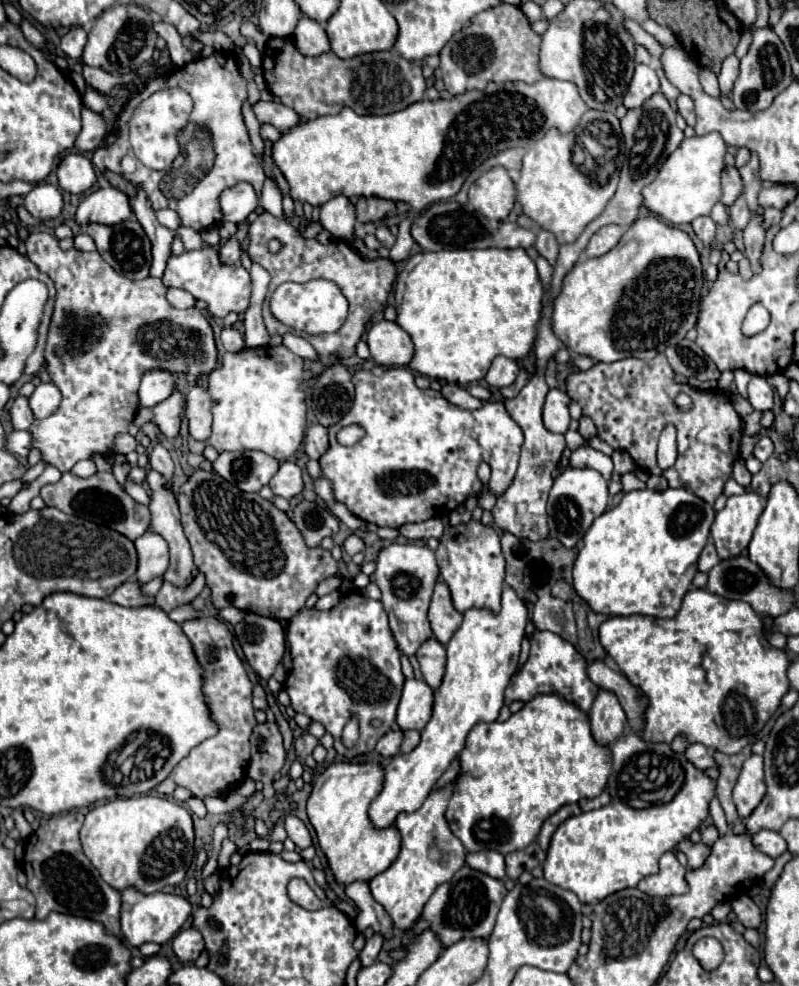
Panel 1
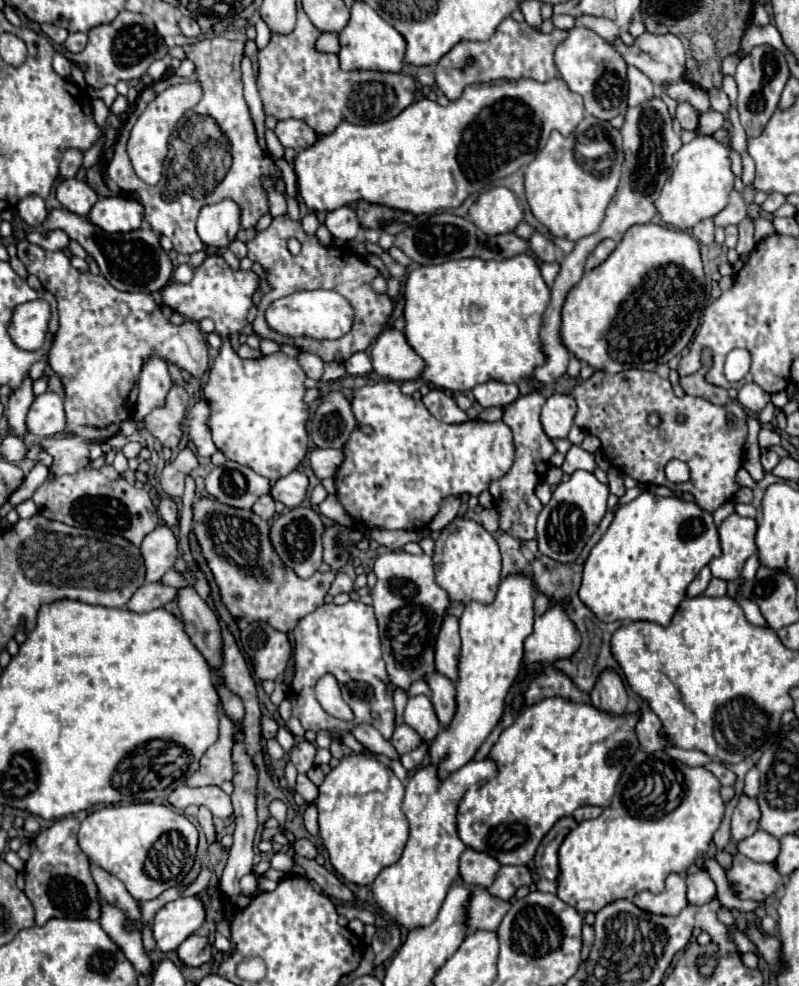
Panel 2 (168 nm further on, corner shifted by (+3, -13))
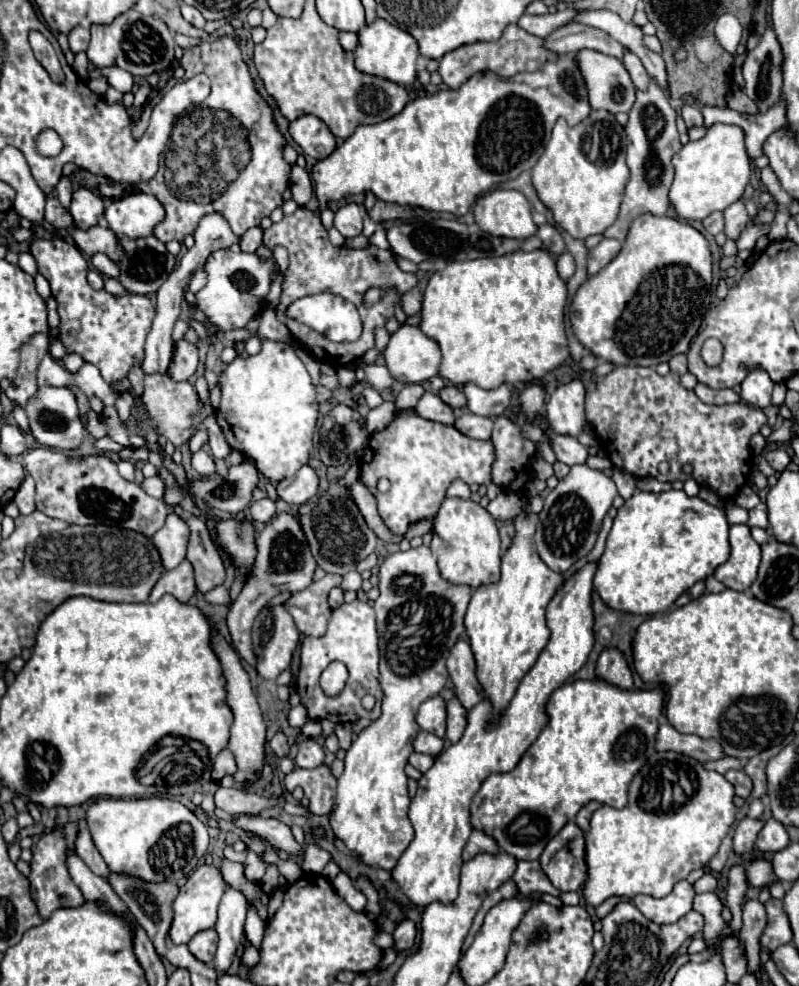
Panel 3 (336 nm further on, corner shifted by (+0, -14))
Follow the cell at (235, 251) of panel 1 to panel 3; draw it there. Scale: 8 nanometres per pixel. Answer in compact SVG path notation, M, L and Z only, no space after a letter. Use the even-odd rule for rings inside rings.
M259 226L255 228L249 228L241 240L239 240L239 246L243 252L255 252L259 246L261 246L261 238L263 238L263 230Z

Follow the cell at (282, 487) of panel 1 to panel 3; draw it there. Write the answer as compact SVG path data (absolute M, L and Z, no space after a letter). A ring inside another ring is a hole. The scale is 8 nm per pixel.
M303 466L293 478L285 478L277 484L277 494L281 500L303 506L309 498L318 492L319 478L311 466Z

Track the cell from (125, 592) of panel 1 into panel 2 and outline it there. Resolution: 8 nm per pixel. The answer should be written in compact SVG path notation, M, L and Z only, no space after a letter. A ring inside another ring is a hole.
M160 581L158 583L146 583L134 593L134 597L128 601L126 607L130 611L144 613L144 611L152 611L152 609L168 605L170 601L176 599L176 595L178 595L176 587L162 585Z

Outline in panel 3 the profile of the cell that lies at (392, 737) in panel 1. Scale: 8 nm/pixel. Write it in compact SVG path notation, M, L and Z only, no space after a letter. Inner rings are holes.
M419 732L413 740L413 748L415 752L421 752L421 754L429 754L429 756L437 756L441 750L443 750L443 740L435 734L429 734L429 732Z

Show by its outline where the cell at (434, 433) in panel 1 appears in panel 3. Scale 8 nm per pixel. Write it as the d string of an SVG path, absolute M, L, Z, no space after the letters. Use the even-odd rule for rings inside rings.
M409 410L409 414L395 412L387 428L369 436L359 462L359 480L377 498L377 508L385 526L395 534L405 534L409 524L437 514L445 492L455 478L461 478L469 486L489 484L495 460L497 454L493 454L491 440L473 440L461 434L455 426L421 418L415 410ZM379 478L389 478L391 490L387 494L377 490Z

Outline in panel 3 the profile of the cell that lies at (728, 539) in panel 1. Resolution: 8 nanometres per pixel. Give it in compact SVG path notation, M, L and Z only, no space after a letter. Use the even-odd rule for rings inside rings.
M733 524L729 528L731 556L715 570L715 578L731 590L745 592L753 584L761 560L761 548L751 536L747 524Z

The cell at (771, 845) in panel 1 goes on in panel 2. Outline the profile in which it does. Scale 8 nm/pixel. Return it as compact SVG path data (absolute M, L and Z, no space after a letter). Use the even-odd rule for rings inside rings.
M758 829L754 835L738 843L738 851L760 863L774 863L774 859L780 853L780 843L774 835Z

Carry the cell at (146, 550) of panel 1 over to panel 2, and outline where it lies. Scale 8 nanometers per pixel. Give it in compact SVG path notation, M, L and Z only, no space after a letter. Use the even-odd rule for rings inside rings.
M158 525L140 545L146 563L146 583L160 581L170 571L178 557L178 539L168 525Z

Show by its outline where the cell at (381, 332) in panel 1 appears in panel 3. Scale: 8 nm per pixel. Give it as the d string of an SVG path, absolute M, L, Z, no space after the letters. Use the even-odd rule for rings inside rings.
M399 326L383 352L385 366L393 380L403 384L425 382L439 372L441 352L435 340L427 338L417 326Z

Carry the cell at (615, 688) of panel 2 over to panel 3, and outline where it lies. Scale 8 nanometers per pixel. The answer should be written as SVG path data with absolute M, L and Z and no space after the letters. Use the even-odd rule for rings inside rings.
M605 650L597 660L597 678L621 690L633 688L633 674L619 650Z

